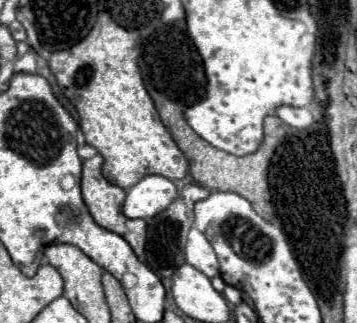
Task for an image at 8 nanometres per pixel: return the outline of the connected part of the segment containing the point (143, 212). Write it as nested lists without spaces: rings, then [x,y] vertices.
[[[145,176],[127,190],[123,214],[127,218],[153,218],[179,196],[175,184],[165,176]]]

